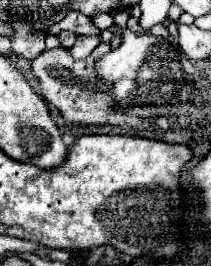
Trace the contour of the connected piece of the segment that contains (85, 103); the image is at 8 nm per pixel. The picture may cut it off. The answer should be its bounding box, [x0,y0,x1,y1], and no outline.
[32,44,114,124]

